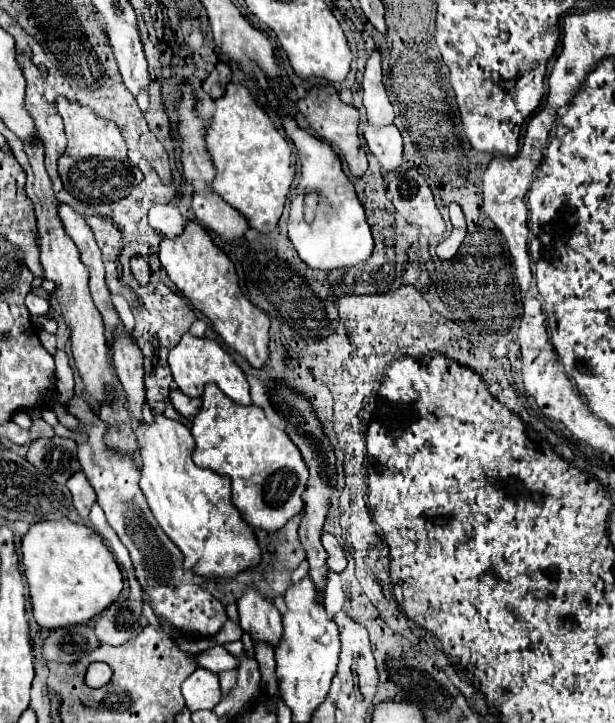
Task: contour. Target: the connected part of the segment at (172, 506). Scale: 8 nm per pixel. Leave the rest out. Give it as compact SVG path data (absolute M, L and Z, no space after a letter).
M152 415L150 423L136 423L134 435L142 459L140 489L162 531L184 553L184 567L194 569L202 577L234 577L258 565L260 547L252 527L230 501L230 479L194 465L194 439L190 429L164 415Z

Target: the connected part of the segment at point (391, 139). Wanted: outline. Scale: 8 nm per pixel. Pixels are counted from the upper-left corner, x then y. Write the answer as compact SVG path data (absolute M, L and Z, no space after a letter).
M364 123L362 133L368 143L368 149L376 155L376 159L386 171L396 171L402 165L402 137L396 125L376 127Z

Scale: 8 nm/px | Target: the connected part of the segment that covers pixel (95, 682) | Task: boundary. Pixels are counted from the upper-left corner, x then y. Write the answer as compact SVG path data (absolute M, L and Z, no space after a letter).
M94 663L88 667L88 673L86 673L86 685L88 687L104 687L110 679L102 679L102 667L94 667Z

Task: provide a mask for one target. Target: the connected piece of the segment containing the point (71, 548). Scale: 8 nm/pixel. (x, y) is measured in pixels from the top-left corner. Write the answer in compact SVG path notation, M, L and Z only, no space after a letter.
M66 517L58 521L34 523L22 537L22 569L30 587L32 613L40 627L58 629L76 623L88 623L94 615L102 613L122 591L122 573L114 555L106 549L100 535L80 523L70 523Z

